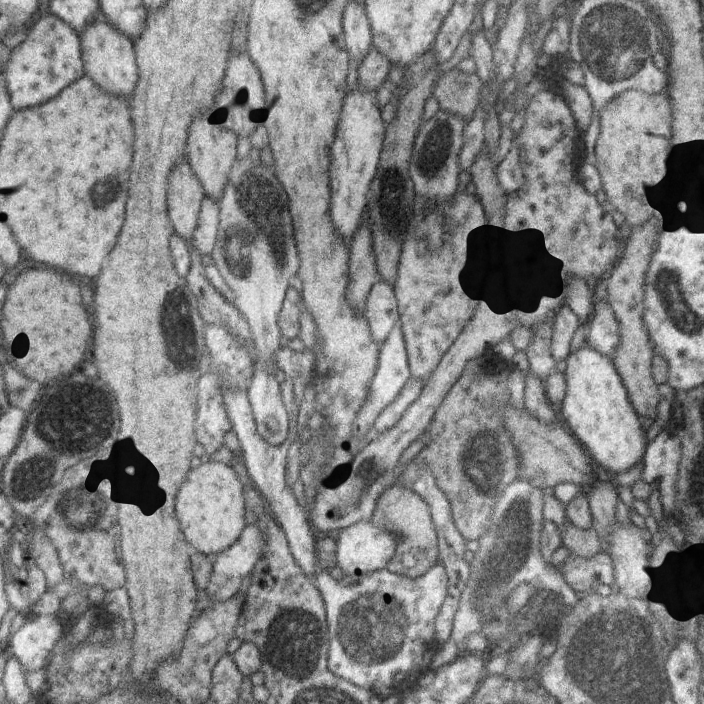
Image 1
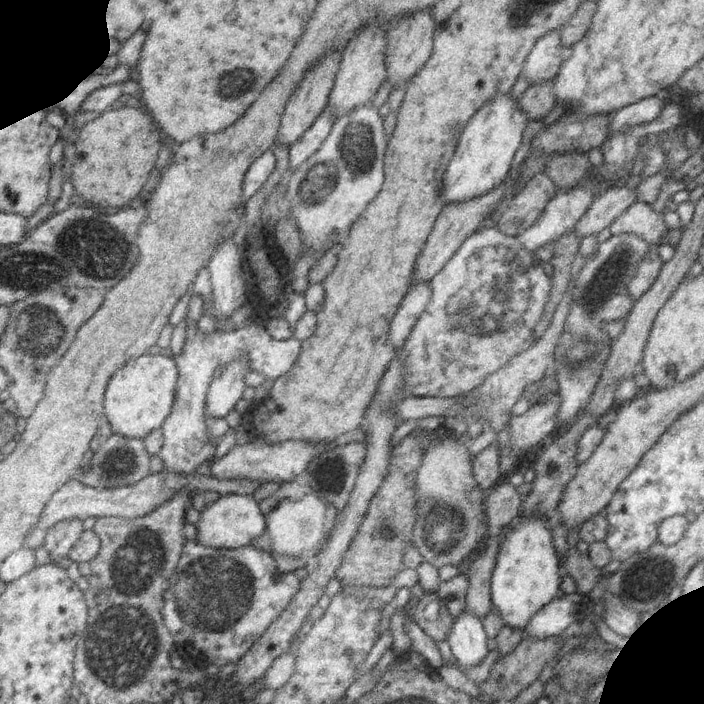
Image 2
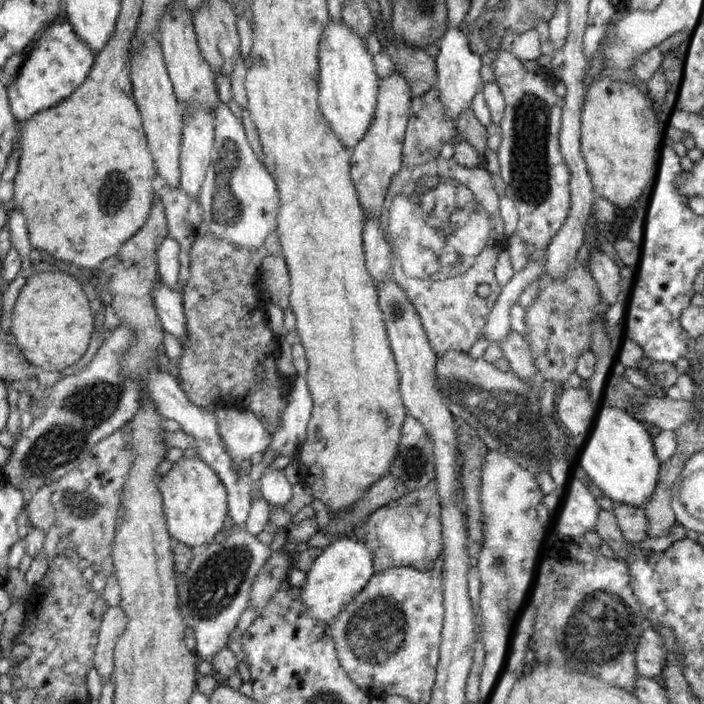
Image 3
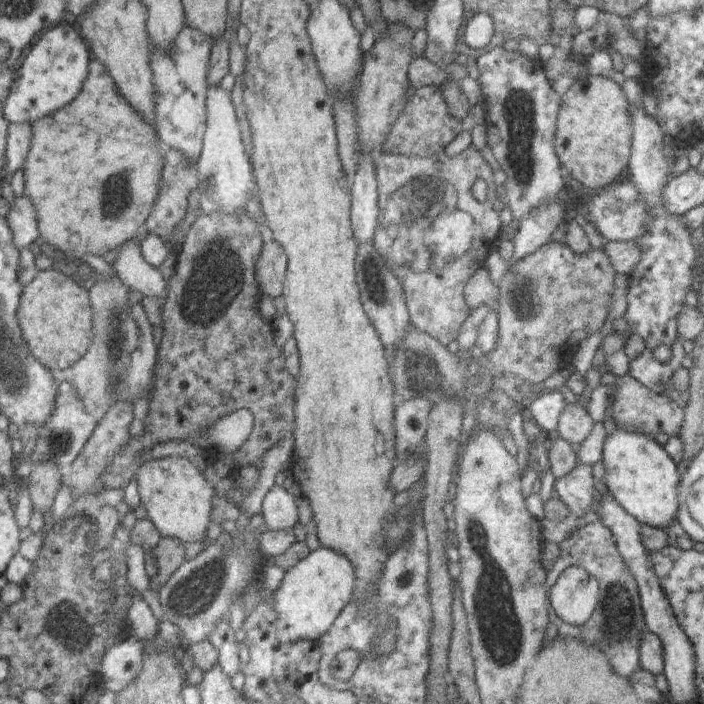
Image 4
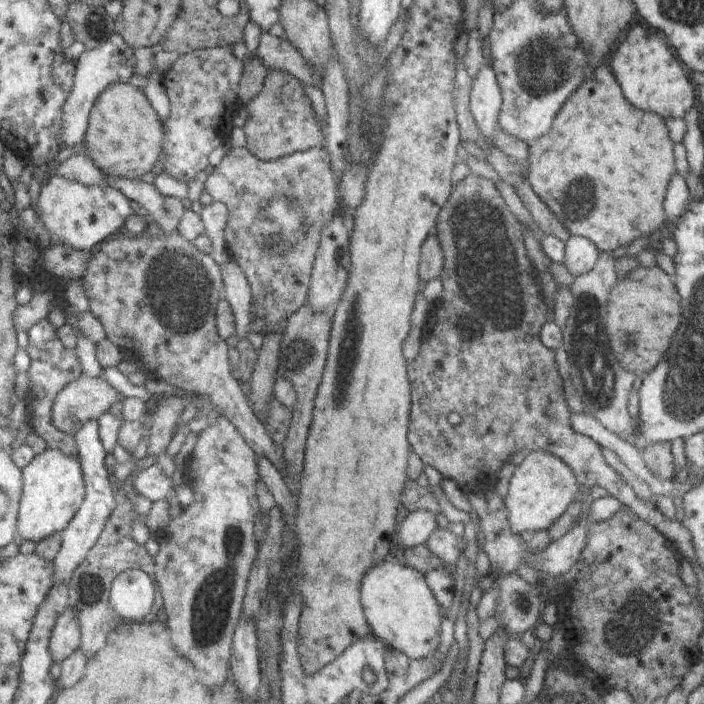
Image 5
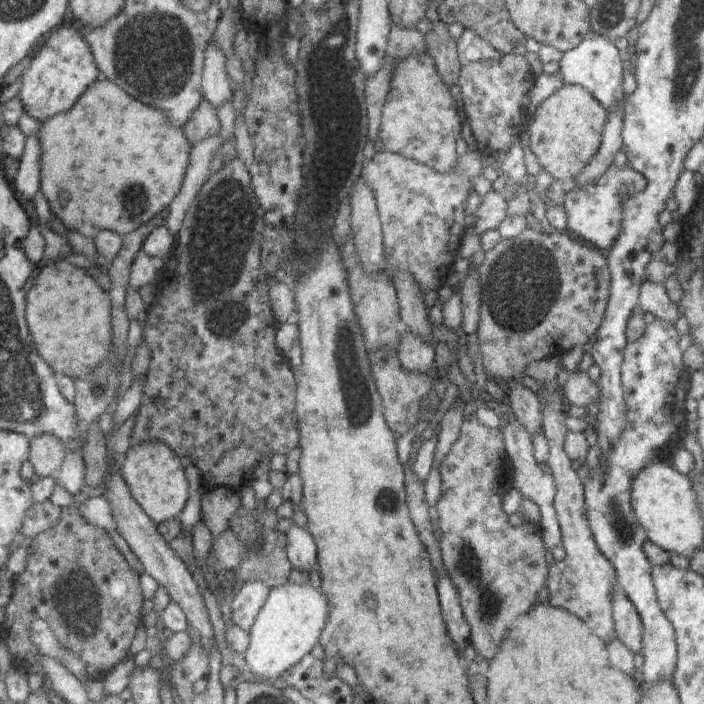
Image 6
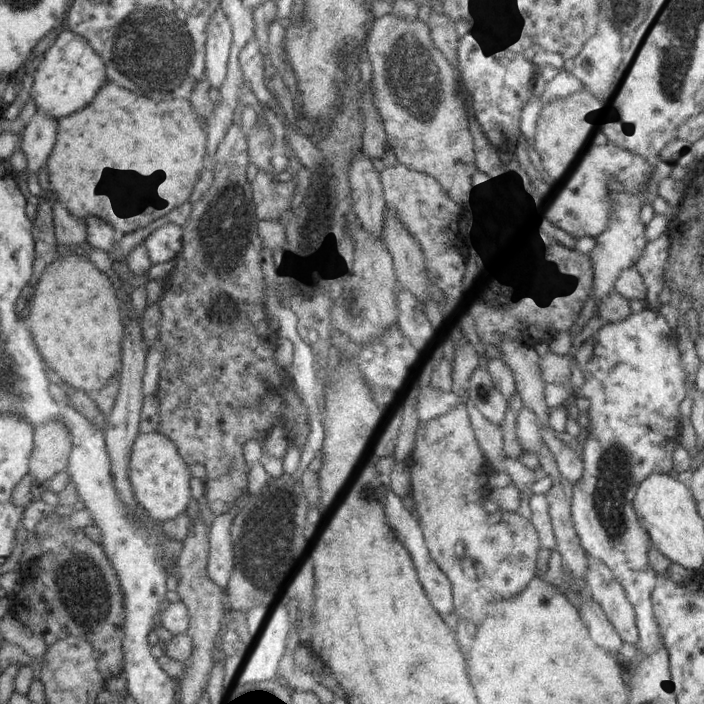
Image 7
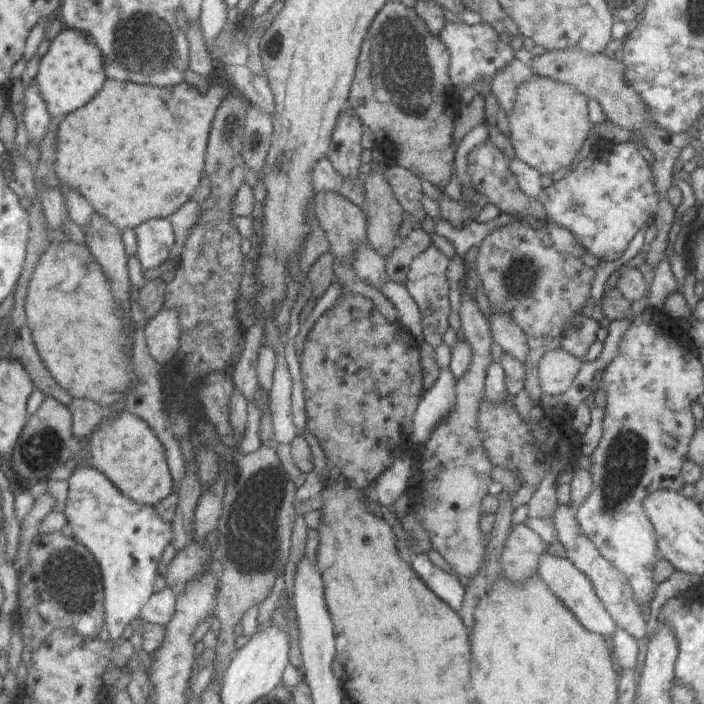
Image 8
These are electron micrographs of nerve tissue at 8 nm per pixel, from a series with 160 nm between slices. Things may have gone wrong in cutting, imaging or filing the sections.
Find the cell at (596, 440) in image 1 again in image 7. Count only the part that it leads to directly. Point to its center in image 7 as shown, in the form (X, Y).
(667, 507)

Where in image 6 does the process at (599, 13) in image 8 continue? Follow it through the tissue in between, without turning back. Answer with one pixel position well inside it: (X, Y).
(596, 64)

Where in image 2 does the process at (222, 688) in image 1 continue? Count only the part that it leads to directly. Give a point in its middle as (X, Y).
(61, 538)

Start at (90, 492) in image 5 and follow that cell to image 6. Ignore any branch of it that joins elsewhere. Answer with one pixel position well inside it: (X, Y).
(699, 55)

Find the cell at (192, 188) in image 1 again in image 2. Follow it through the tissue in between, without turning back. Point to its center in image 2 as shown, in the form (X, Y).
(311, 98)

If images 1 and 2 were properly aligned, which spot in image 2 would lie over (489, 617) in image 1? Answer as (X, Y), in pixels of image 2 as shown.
(319, 648)

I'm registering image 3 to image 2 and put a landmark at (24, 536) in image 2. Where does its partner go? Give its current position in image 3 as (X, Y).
(186, 689)

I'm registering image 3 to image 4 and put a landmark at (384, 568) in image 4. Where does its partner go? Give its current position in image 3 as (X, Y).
(393, 571)

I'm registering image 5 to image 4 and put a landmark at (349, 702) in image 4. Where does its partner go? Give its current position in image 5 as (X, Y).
(354, 702)

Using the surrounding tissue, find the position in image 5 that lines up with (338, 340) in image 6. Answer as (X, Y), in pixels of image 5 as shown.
(365, 340)

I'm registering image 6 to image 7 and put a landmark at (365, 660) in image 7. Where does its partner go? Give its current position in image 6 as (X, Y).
(377, 667)

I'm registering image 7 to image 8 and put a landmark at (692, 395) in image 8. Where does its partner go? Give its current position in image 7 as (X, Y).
(684, 390)

